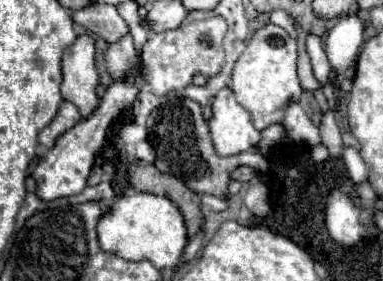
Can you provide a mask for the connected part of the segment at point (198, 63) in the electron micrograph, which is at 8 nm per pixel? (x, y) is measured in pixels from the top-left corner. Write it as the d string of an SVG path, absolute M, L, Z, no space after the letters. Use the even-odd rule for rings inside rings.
M211 16L207 20L193 20L193 22L183 22L175 30L167 30L161 34L153 34L147 44L143 46L143 62L145 62L145 80L149 90L155 96L165 96L173 90L183 90L191 84L195 74L203 74L205 78L217 76L223 68L223 36L227 32L227 22L221 16Z

